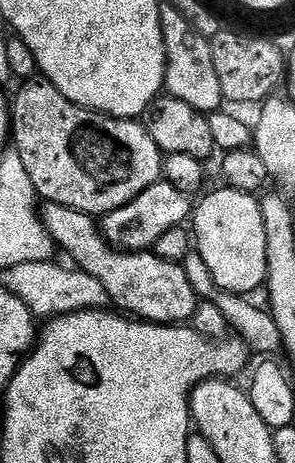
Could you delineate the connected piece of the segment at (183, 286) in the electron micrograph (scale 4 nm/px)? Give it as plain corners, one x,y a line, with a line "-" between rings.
45,202
39,212
39,219
54,240
71,256
76,267
82,268
91,278
103,282
110,301
122,313
151,324
181,326
192,321
199,303
199,295
193,289
193,280
173,260
156,256
156,251
123,252
108,244
98,221
85,212
71,210
57,203

